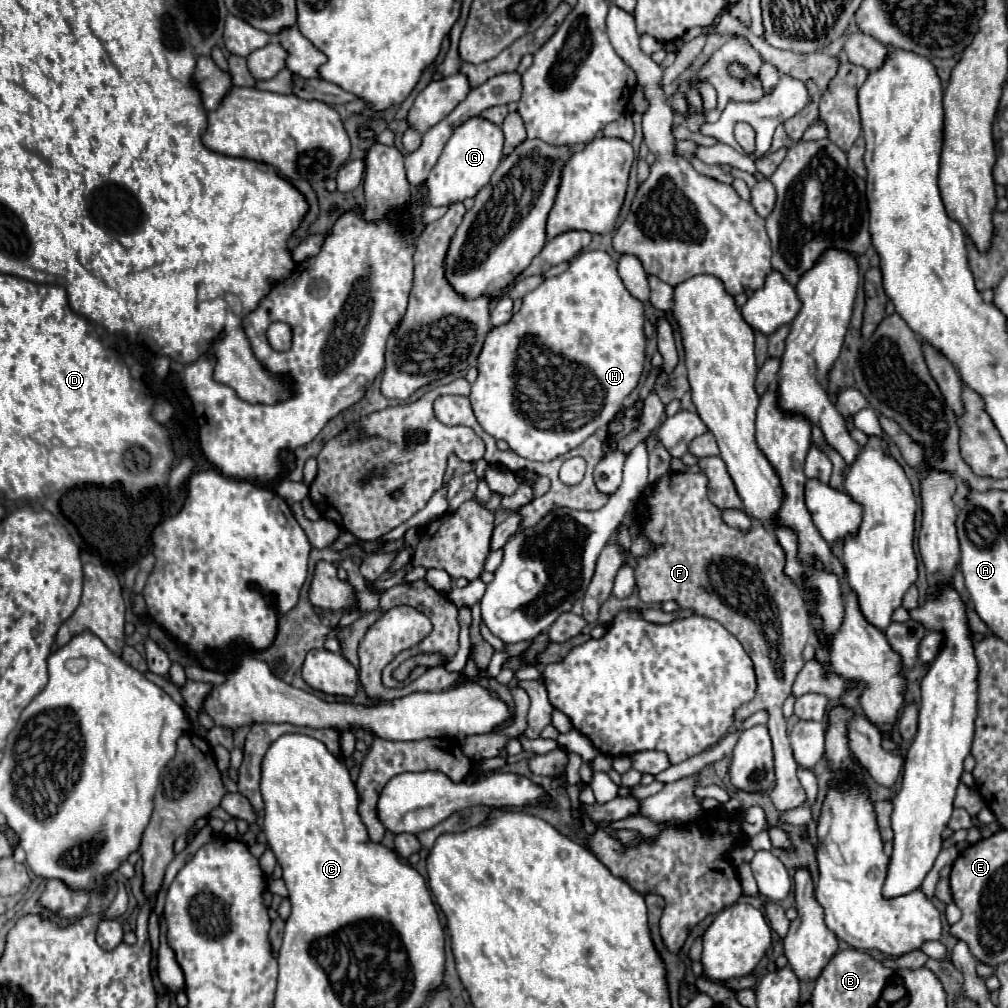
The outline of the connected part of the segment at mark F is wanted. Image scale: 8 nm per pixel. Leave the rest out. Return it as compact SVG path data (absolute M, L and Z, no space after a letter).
M670 473L652 483L650 495L642 497L638 501L636 521L642 531L652 543L654 551L646 557L636 557L636 587L640 593L640 599L644 603L664 603L664 601L676 601L682 609L692 609L696 615L710 617L714 621L720 621L722 627L726 627L744 647L744 651L750 655L758 689L756 697L740 707L736 711L736 721L742 721L756 711L768 711L768 731L774 745L774 767L776 767L776 787L770 791L772 803L780 811L796 809L806 803L806 793L796 777L796 761L792 755L788 731L786 731L786 719L782 715L782 703L790 695L790 689L794 685L794 679L798 671L802 669L802 649L808 643L812 635L810 627L810 613L802 599L802 593L794 587L794 583L782 573L784 567L784 551L776 541L776 535L766 531L758 521L752 525L748 533L742 533L740 529L732 529L724 523L722 513L718 507L714 507L708 499L708 479L702 473Z

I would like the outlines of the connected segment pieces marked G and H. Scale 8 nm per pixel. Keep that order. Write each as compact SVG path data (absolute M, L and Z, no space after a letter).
M472 117L460 127L456 127L438 163L430 171L430 177L426 179L430 205L434 207L452 205L468 197L476 197L476 193L490 181L492 173L496 171L502 159L502 143L504 143L502 129L482 117Z
M584 251L578 257L572 259L570 267L558 275L558 277L550 277L546 279L540 287L536 287L534 291L530 291L524 301L522 307L518 309L518 313L512 315L512 319L506 325L494 327L482 347L482 353L478 357L478 379L472 385L472 393L470 393L470 403L474 409L474 415L478 419L478 423L482 425L482 429L486 433L490 433L494 439L504 439L510 449L526 459L534 459L534 461L552 461L560 455L566 455L568 451L572 451L574 447L578 447L586 437L590 437L596 429L608 425L614 415L620 411L620 407L624 405L624 399L636 389L642 371L644 371L644 359L646 359L646 335L644 335L644 305L642 301L638 301L636 297L630 295L630 291L624 287L618 271L616 271L616 261L604 253L604 251Z

